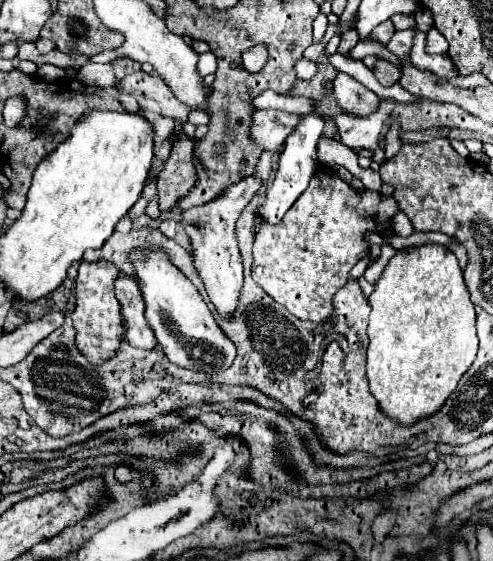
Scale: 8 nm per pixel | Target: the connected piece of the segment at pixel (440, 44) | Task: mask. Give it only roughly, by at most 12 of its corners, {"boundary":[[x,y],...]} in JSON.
{"boundary":[[433,27],[427,33],[425,51],[445,55],[447,39]]}

